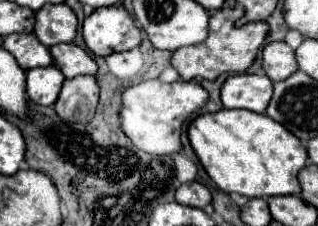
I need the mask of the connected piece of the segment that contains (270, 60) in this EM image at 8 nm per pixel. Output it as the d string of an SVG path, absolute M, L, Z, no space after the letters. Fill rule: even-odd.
M270 42L262 50L262 68L272 82L284 80L298 70L294 50L286 42Z

